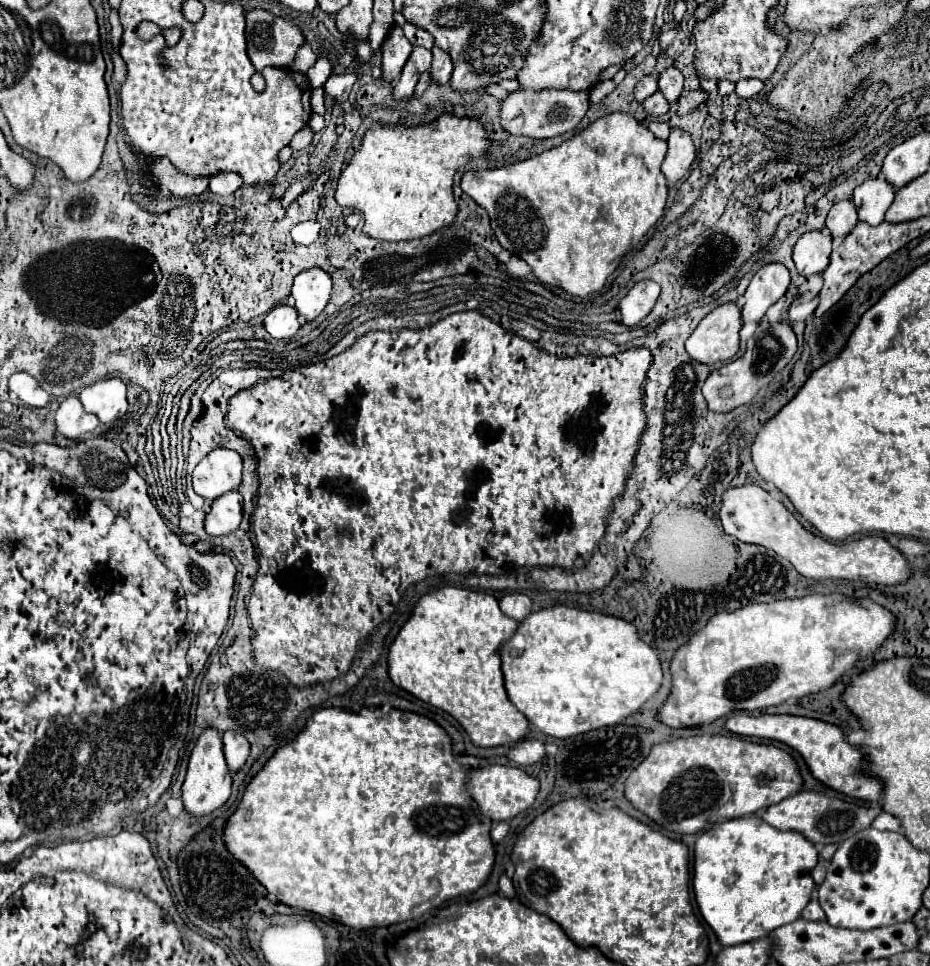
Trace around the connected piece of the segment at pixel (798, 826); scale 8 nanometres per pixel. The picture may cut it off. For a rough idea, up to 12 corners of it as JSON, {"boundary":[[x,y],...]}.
{"boundary":[[818,792],[768,806],[762,820],[814,846],[840,844],[880,810]]}

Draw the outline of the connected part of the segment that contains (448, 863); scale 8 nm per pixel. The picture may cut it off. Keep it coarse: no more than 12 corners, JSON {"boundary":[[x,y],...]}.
{"boundary":[[320,708],[224,846],[356,930],[492,870],[448,734]]}

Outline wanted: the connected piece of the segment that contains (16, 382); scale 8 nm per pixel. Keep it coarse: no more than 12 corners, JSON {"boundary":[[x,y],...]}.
{"boundary":[[24,372],[8,380],[12,396],[26,406],[44,408],[50,394]]}

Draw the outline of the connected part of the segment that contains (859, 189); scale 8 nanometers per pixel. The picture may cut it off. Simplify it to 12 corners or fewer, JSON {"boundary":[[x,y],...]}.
{"boundary":[[882,178],[856,186],[858,220],[878,226],[894,200]]}

